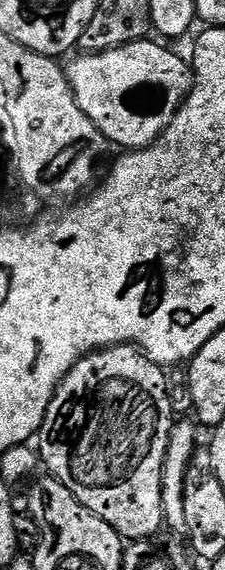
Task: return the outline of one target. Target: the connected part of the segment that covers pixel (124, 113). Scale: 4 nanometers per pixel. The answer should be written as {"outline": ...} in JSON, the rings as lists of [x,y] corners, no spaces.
{"outline":[[[135,41],[97,54],[80,53],[65,66],[81,112],[93,120],[108,143],[116,142],[127,152],[144,150],[162,136],[193,85],[188,59],[186,62],[181,55],[166,50],[162,41],[149,41]]]}

